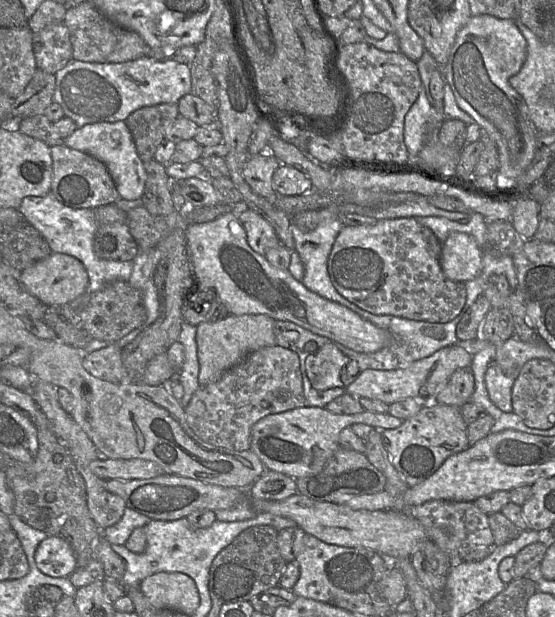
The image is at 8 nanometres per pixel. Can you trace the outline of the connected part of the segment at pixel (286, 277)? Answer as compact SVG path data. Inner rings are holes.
M227 213L206 223L191 224L185 230L185 237L192 273L197 277L196 284L192 282L194 289L187 296L187 305L191 305L191 300L192 304L203 303L208 297L201 292L214 290L215 296L226 306L229 315L264 314L275 321L290 321L361 353L373 353L391 343L392 336L387 330L374 325L351 309L313 293L287 269L273 267L263 255L256 253L247 243L246 231L237 213Z

